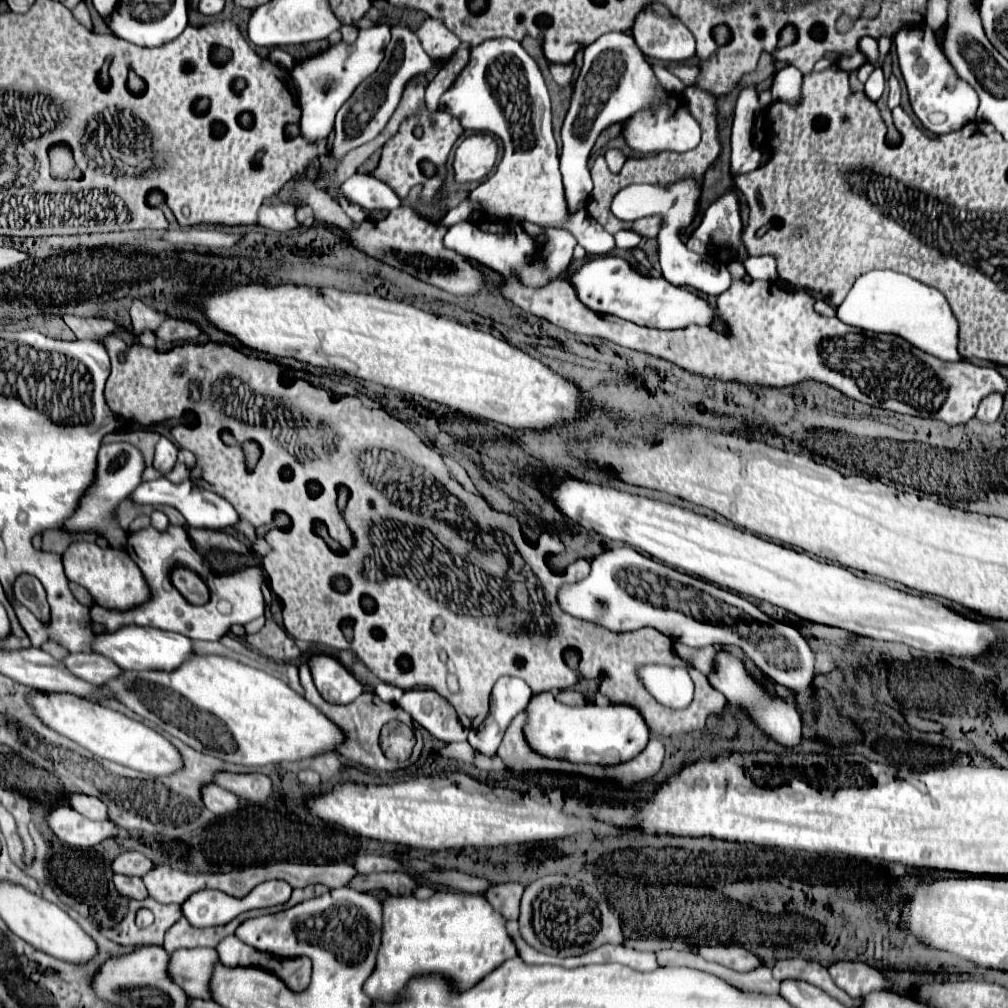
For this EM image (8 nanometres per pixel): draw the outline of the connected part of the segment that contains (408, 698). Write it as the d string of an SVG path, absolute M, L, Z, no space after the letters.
M431 689L407 691L399 705L433 737L445 743L467 739L467 729L459 723L455 709L439 693Z

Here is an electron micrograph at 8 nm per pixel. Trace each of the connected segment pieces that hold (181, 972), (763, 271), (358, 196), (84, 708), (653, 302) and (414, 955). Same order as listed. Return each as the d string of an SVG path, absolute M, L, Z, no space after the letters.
M179 949L171 955L171 977L195 999L211 999L209 981L219 953L215 949Z
M761 255L761 257L751 257L745 263L747 273L751 279L765 279L765 281L777 281L777 263L773 255Z
M355 173L341 185L341 191L347 199L351 199L367 211L391 211L401 205L401 199L383 181L373 179L369 173Z
M33 693L29 695L29 701L35 709L35 715L39 715L43 723L47 723L57 733L69 737L71 741L79 743L81 747L89 749L91 753L103 759L115 761L119 765L131 767L147 775L159 775L159 777L173 775L183 769L183 757L169 739L165 739L161 733L157 733L151 727L125 717L123 713L101 707L99 703L91 703L87 699L75 699L75 695Z
M605 257L583 263L579 271L569 277L571 285L577 287L581 303L595 311L627 319L635 325L653 329L685 329L689 325L711 327L717 321L715 309L709 301L687 291L685 287L675 287L663 277L645 277L629 267L621 257Z
M437 891L433 897L421 901L413 895L387 895L383 901L383 927L381 927L381 945L377 953L377 963L373 973L363 985L365 995L371 1001L383 1001L383 1003L395 1003L407 983L413 977L419 975L445 975L449 979L449 985L455 987L455 991L467 991L473 985L477 985L485 975L489 975L493 969L497 969L503 961L517 957L517 947L507 933L507 919L487 903L483 895L471 895L471 893L457 893L457 891Z

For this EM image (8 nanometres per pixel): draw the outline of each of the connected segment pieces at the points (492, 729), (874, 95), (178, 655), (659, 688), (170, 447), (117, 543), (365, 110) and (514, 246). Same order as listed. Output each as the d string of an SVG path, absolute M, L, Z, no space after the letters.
M501 677L491 695L491 711L483 721L483 727L471 731L469 743L481 755L493 757L503 739L505 729L513 721L513 717L527 707L531 699L531 689L523 679L517 677Z
M875 68L865 83L865 93L867 97L871 97L873 101L877 101L881 97L881 93L885 90L885 75L882 68Z
M123 627L111 635L97 635L93 641L93 651L107 655L115 663L119 663L119 667L129 671L175 671L191 655L197 653L193 639L181 633L161 631L153 627Z
M651 665L641 667L639 677L649 693L665 707L685 709L693 701L693 681L686 668Z
M163 437L163 439L157 443L153 465L155 465L163 475L167 475L167 473L171 471L171 465L175 465L175 461L177 461L177 453L179 453L179 447L177 447L173 441L169 441L167 437Z
M111 443L103 445L99 451L99 467L95 485L85 493L81 499L79 509L75 515L65 523L69 531L97 531L99 535L107 537L113 547L123 547L127 543L127 533L115 523L115 507L141 483L141 475L145 471L145 457L143 453L131 443Z
M393 27L393 37L389 41L389 45L385 47L385 59L381 61L379 69L373 75L369 75L365 81L361 81L359 87L353 91L353 95L337 111L335 143L331 145L331 159L339 161L351 149L375 139L385 129L387 121L391 119L393 111L397 109L405 85L417 75L427 75L434 67L435 63L427 57L417 35L411 29Z
M463 221L463 223L457 223L447 229L443 245L467 259L481 263L483 267L489 267L489 269L501 273L503 277L515 277L525 287L541 289L541 287L549 285L551 279L557 277L563 269L567 269L567 265L573 259L573 247L577 245L575 237L569 235L567 231L545 229L545 235L547 235L547 243L543 247L539 247L533 237L523 233L523 229L517 225L517 221L509 221L509 233L505 233L505 235L485 233L477 225Z

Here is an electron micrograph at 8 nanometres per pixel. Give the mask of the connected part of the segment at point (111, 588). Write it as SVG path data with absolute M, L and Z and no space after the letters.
M75 541L63 553L63 567L65 567L67 579L85 587L89 595L93 597L93 603L97 603L99 607L115 609L115 611L129 611L151 599L151 589L141 569L137 567L137 563L129 557L125 549L113 549L113 547L103 549L97 543Z

